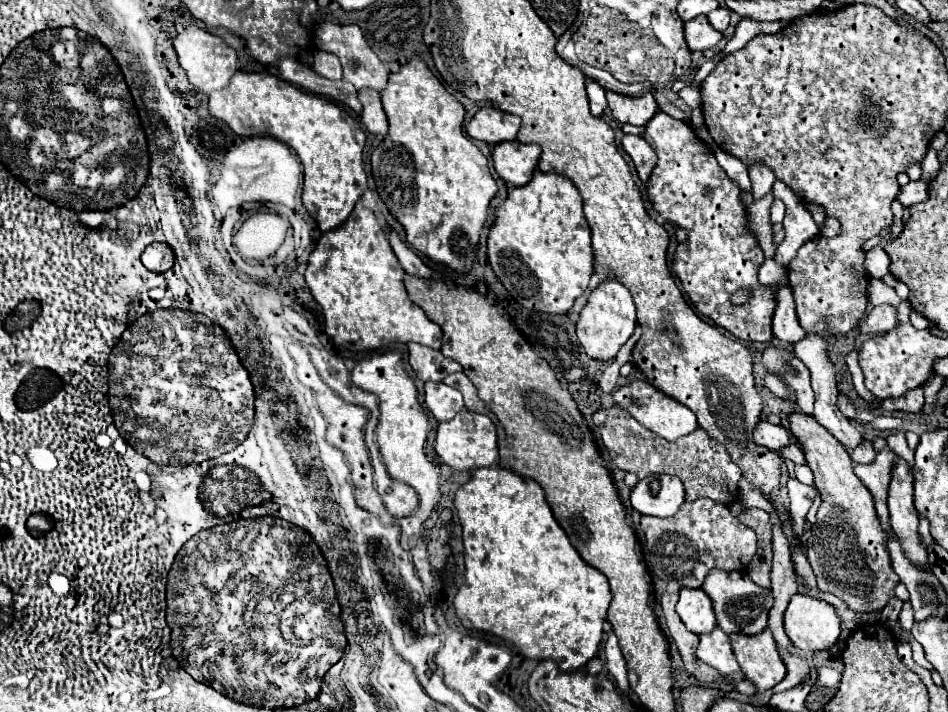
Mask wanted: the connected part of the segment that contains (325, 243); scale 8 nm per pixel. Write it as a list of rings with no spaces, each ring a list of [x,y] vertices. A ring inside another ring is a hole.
[[[362,201],[356,203],[350,217],[338,229],[332,229],[320,237],[316,249],[308,259],[304,277],[312,297],[322,307],[324,323],[326,323],[324,331],[342,349],[352,353],[364,353],[364,351],[388,347],[390,343],[420,343],[430,349],[440,349],[442,329],[434,321],[430,321],[416,303],[408,299],[402,283],[404,269],[400,269],[400,263],[396,261],[396,255],[392,253],[392,247],[386,239],[384,229],[378,225],[374,211],[364,207]]]

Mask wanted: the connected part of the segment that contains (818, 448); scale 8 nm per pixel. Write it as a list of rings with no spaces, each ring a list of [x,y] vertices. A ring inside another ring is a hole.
[[[794,411],[788,415],[788,425],[790,425],[792,435],[796,435],[796,439],[798,439],[800,447],[806,455],[806,463],[814,473],[814,485],[822,497],[822,507],[818,509],[818,523],[812,527],[812,531],[810,531],[812,535],[808,537],[808,543],[806,543],[806,555],[808,555],[808,561],[810,561],[812,571],[816,575],[818,589],[824,593],[836,595],[852,611],[858,611],[858,613],[878,611],[888,603],[890,597],[894,597],[894,585],[898,583],[898,577],[890,565],[890,557],[886,551],[886,539],[888,537],[886,537],[886,533],[880,527],[880,521],[876,517],[872,495],[862,485],[862,481],[856,477],[852,459],[850,459],[848,451],[844,449],[844,445],[840,445],[840,441],[836,441],[832,437],[832,433],[828,433],[828,429],[824,429],[816,421],[814,415]]]

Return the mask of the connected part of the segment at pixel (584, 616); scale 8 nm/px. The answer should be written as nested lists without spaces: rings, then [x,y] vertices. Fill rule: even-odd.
[[[498,465],[482,467],[456,491],[454,505],[464,531],[462,541],[466,561],[464,583],[454,597],[456,617],[462,627],[496,635],[518,647],[528,659],[552,659],[564,673],[584,667],[598,653],[602,641],[602,627],[610,605],[610,587],[606,577],[596,567],[588,565],[570,545],[564,529],[556,523],[540,485]]]

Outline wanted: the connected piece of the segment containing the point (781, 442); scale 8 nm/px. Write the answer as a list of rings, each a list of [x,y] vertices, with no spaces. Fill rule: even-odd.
[[[762,419],[754,429],[754,443],[778,451],[780,447],[786,447],[790,443],[790,435],[782,425],[772,425]]]

